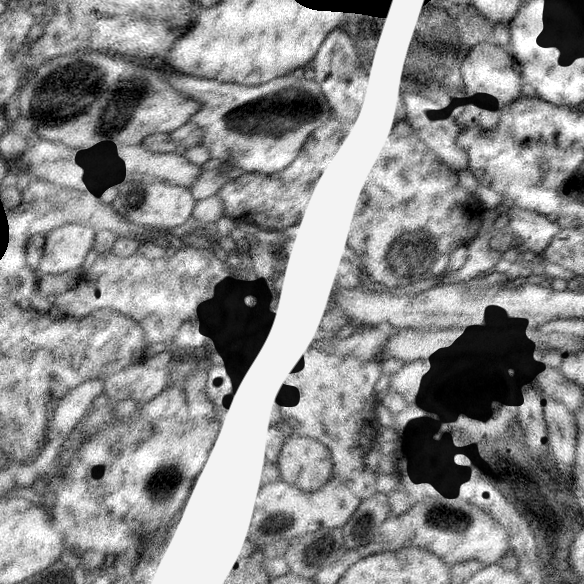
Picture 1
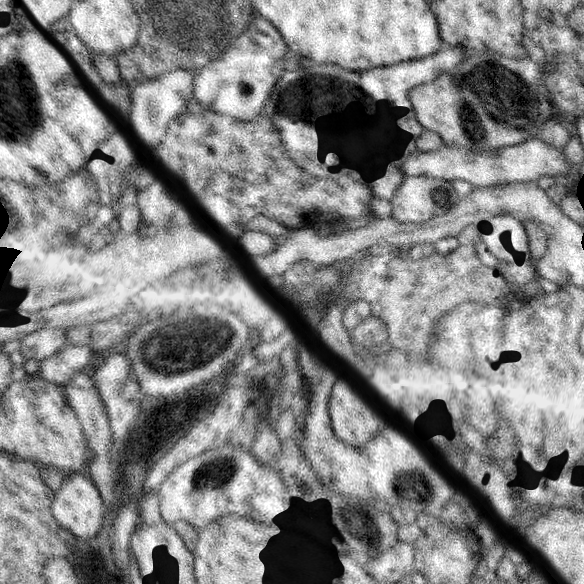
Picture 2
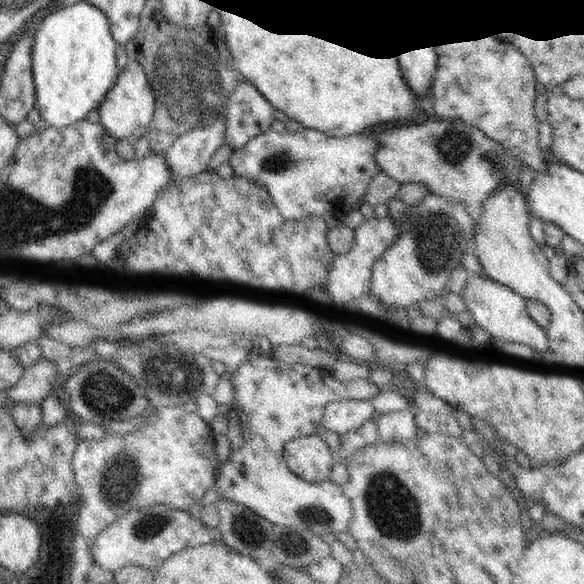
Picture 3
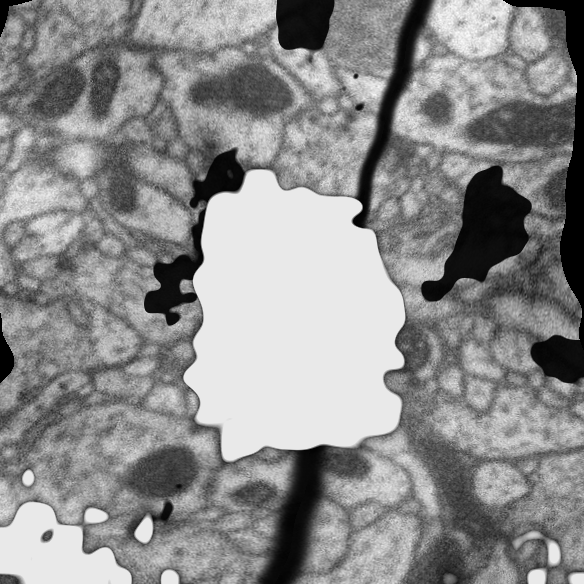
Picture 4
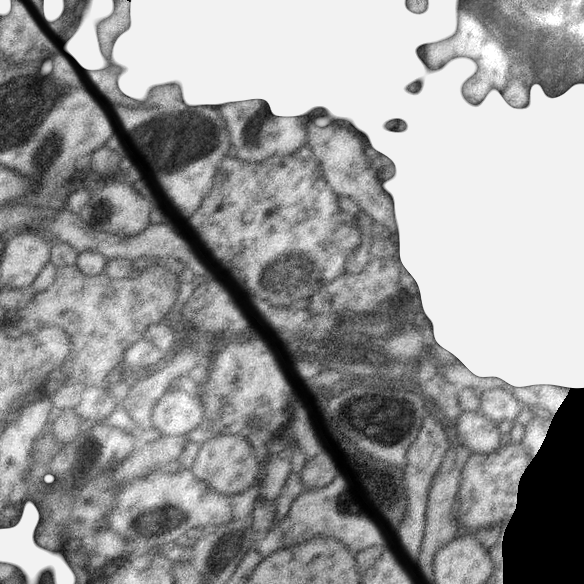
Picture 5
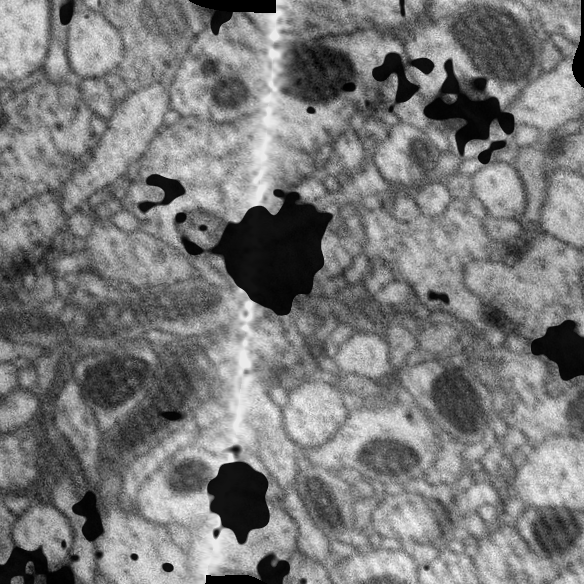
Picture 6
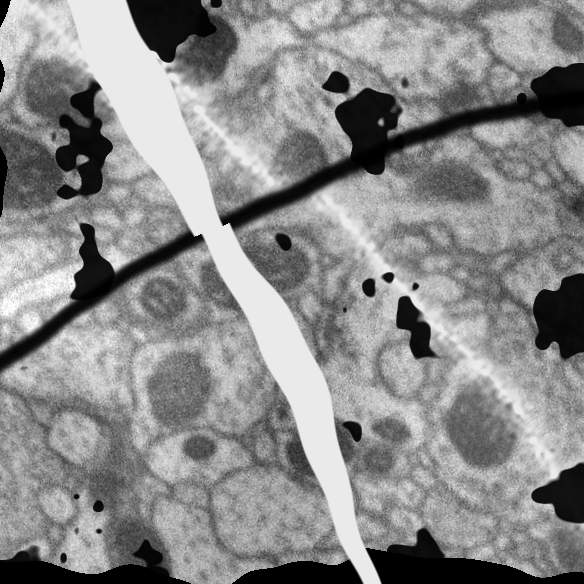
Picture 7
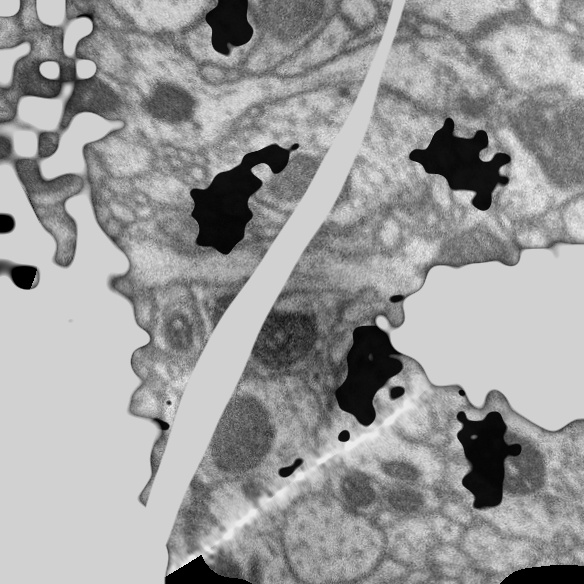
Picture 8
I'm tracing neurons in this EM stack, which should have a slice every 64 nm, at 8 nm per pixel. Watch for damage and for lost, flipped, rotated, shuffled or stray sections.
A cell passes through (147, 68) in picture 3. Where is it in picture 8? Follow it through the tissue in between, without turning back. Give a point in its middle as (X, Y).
(300, 1)

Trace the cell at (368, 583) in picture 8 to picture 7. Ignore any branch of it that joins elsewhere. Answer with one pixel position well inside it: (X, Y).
(364, 529)

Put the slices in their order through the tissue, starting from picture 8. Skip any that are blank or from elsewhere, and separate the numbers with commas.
8, 7, 3, 4, 1, 2, 5, 6

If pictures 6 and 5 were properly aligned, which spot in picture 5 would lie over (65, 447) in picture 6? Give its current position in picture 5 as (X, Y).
(439, 482)

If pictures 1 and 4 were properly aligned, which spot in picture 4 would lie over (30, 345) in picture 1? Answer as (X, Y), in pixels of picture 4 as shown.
(18, 332)

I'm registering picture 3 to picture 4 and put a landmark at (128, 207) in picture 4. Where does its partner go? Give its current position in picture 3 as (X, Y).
(420, 275)

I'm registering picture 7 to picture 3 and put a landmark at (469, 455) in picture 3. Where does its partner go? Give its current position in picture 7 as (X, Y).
(549, 357)

